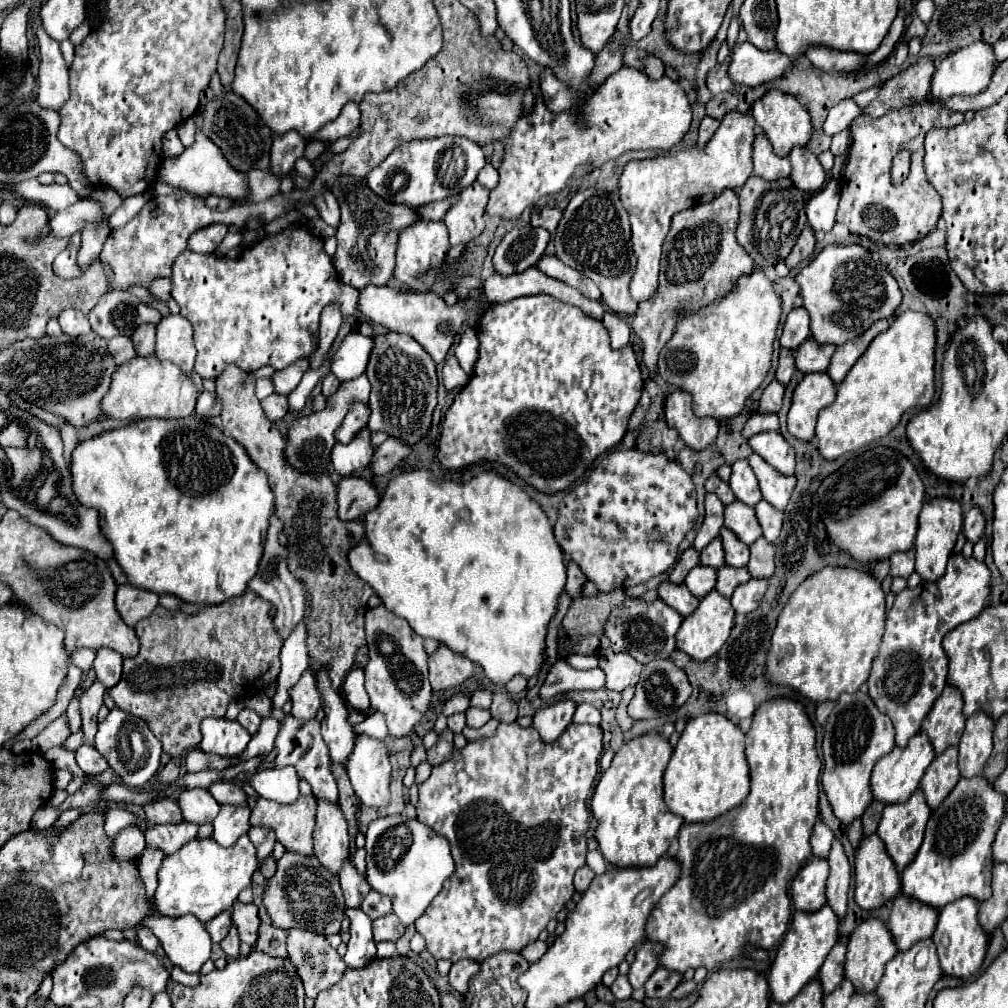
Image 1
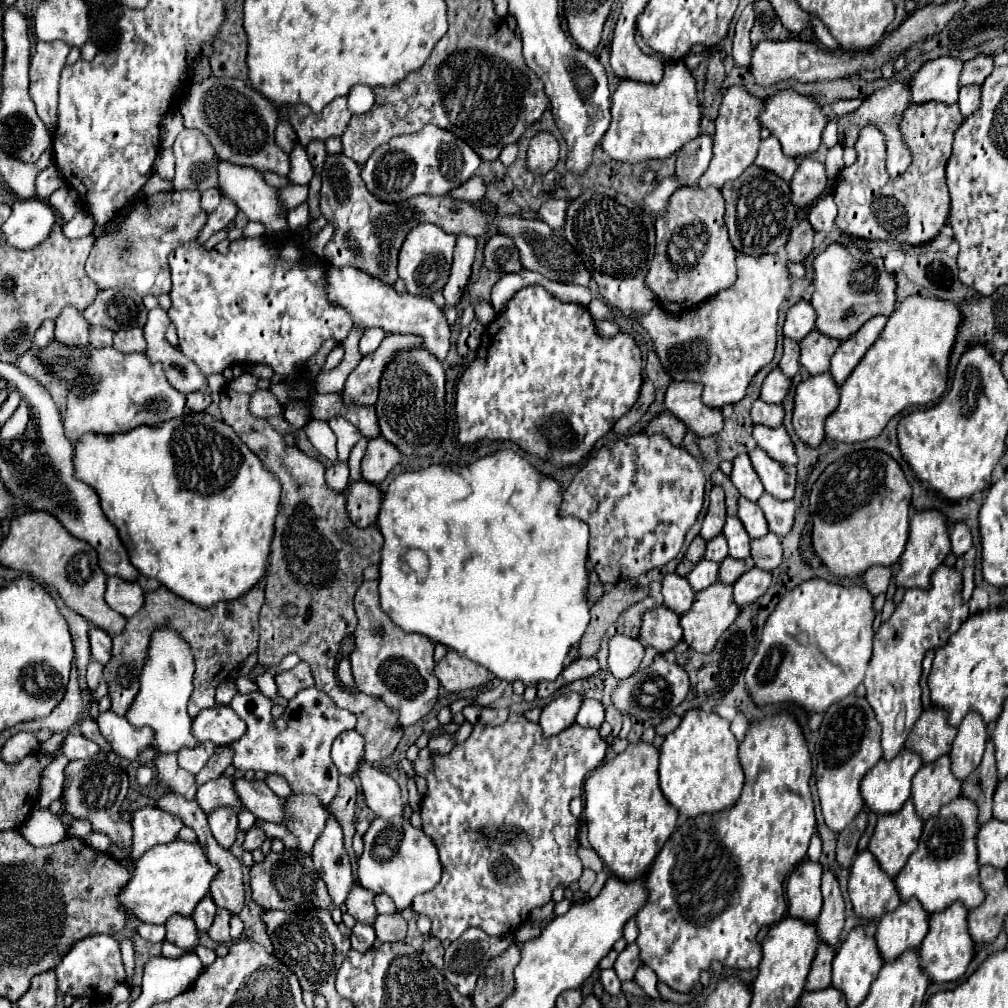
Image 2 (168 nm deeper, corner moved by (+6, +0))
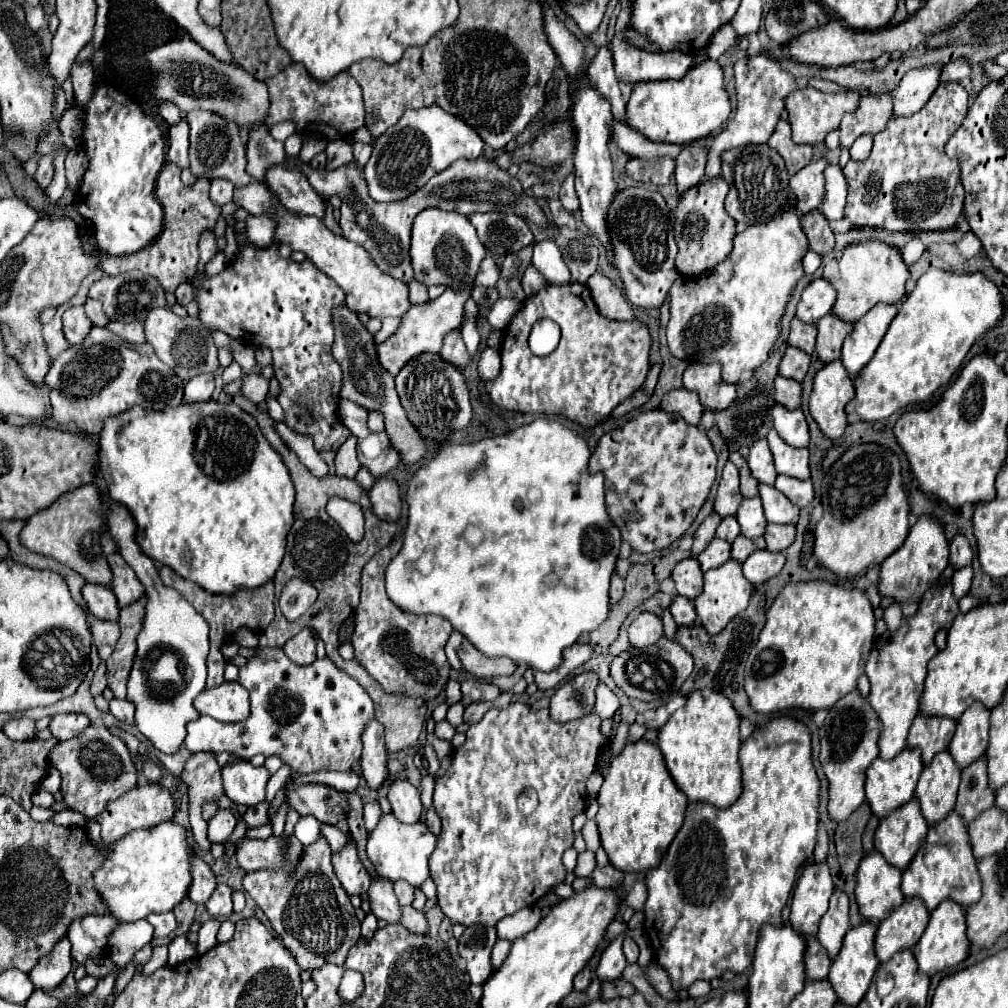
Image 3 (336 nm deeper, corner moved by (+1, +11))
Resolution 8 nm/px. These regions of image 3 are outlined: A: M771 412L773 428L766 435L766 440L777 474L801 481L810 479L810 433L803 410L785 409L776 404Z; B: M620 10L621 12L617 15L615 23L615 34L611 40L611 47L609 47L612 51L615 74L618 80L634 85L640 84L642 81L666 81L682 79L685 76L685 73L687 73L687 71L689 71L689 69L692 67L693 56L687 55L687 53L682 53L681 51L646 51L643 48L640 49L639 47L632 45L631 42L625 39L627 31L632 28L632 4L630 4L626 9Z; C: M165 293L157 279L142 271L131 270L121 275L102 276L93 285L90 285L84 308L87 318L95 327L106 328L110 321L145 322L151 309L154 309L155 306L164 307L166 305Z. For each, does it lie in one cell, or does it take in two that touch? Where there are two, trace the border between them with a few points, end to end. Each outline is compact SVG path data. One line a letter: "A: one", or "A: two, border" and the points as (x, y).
A: two, border (773, 427), (778, 435), (789, 445), (807, 448)
B: one
C: two, border (88, 298), (96, 299), (101, 304), (102, 311), (110, 320)

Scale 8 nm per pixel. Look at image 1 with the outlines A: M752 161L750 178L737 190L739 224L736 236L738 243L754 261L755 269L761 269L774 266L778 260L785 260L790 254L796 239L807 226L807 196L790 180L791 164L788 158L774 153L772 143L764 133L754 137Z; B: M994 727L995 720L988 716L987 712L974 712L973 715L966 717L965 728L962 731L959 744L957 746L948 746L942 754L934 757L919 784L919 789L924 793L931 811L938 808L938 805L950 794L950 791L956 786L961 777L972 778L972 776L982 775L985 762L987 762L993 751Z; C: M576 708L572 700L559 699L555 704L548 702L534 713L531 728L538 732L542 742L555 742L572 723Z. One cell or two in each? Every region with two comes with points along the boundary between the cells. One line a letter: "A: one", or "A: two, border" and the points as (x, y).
A: two, border (751, 175), (770, 181), (780, 177), (788, 177)
B: two, border (957, 746), (956, 763), (961, 776)
C: one

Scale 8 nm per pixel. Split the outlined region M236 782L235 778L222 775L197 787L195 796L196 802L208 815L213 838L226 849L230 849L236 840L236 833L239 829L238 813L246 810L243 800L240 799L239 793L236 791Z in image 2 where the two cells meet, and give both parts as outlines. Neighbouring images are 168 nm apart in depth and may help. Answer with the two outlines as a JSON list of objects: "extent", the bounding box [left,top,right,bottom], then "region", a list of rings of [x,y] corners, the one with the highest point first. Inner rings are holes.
[{"extent":[196,776,245,815],"region":[[[230,776],[214,778],[197,787],[196,802],[202,807],[206,815],[221,807],[230,808],[239,813],[245,809],[235,785],[237,780]]]},{"extent":[208,807,239,849],"region":[[[227,807],[218,808],[208,815],[213,838],[223,848],[230,849],[236,840],[236,833],[239,829],[238,815]]]}]

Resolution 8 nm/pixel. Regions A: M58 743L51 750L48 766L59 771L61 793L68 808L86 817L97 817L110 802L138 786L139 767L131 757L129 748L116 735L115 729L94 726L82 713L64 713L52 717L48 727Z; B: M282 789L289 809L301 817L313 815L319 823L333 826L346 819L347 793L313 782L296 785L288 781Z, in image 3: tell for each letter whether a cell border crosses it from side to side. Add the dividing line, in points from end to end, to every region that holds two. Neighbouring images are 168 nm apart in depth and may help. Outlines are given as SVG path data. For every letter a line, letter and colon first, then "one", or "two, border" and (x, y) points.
A: two, border (91, 723), (76, 736), (58, 742)
B: one

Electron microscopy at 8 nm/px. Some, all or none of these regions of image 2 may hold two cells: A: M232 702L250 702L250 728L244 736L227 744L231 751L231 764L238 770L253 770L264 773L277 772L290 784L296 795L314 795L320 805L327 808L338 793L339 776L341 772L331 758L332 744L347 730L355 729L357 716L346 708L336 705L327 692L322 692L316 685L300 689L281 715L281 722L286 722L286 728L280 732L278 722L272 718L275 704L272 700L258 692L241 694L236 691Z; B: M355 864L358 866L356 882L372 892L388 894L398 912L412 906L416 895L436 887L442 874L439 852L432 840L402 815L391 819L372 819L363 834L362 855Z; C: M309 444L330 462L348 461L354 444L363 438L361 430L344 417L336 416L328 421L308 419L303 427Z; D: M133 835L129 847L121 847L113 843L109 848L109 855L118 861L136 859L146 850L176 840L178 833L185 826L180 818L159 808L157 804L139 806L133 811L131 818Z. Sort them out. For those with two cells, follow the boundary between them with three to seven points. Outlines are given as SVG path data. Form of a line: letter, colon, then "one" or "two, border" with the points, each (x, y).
A: one
B: one
C: two, border (328, 421), (327, 423), (336, 437), (337, 459)
D: one

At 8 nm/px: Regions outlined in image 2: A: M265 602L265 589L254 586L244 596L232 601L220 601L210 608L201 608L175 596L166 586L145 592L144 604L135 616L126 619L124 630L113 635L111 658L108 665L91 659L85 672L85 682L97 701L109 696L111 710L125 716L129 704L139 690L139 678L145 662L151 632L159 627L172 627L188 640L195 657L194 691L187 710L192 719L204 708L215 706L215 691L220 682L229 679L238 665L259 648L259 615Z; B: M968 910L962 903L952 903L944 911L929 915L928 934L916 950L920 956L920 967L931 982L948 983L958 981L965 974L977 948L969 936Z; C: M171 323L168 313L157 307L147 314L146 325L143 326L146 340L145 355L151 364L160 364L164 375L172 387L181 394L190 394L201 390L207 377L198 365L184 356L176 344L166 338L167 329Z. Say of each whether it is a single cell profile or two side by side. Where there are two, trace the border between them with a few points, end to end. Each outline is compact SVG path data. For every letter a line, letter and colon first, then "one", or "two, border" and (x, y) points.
A: two, border (104, 665), (102, 675), (107, 685), (108, 694)
B: one
C: one

